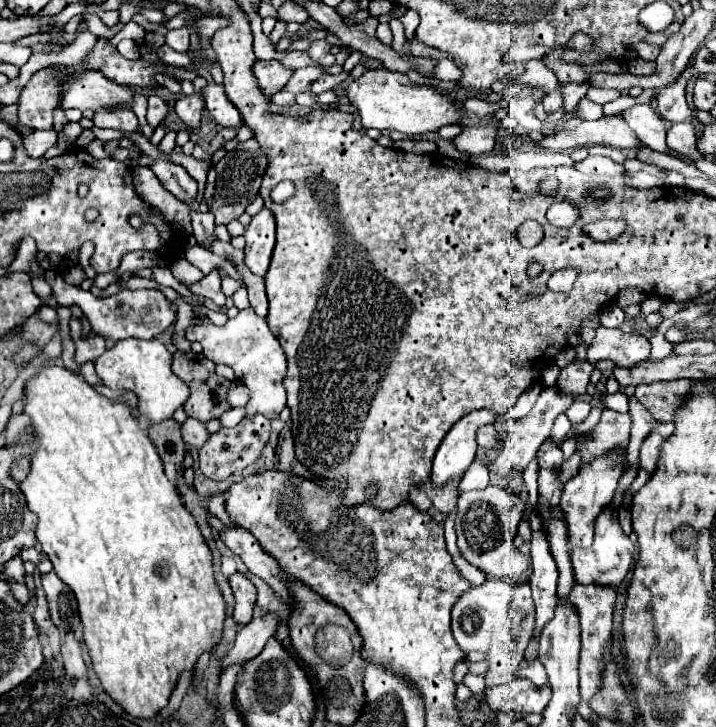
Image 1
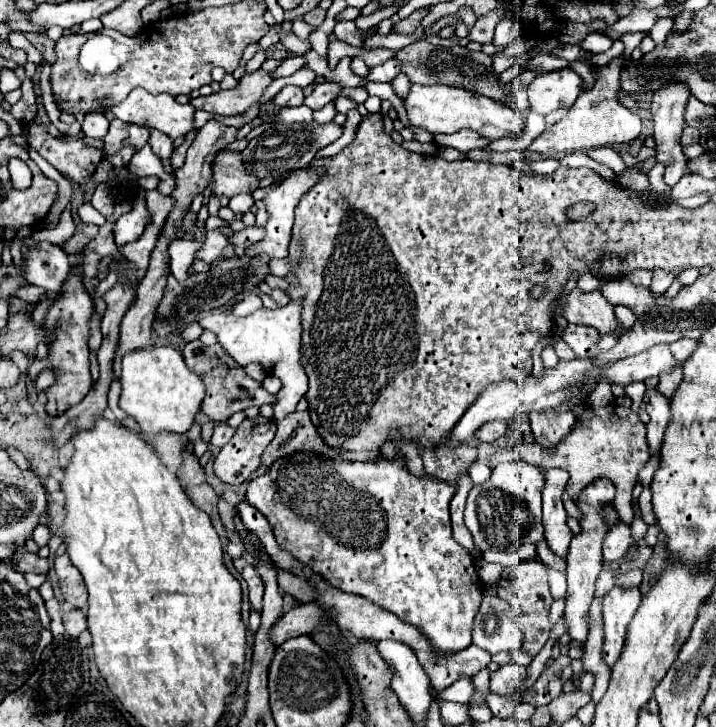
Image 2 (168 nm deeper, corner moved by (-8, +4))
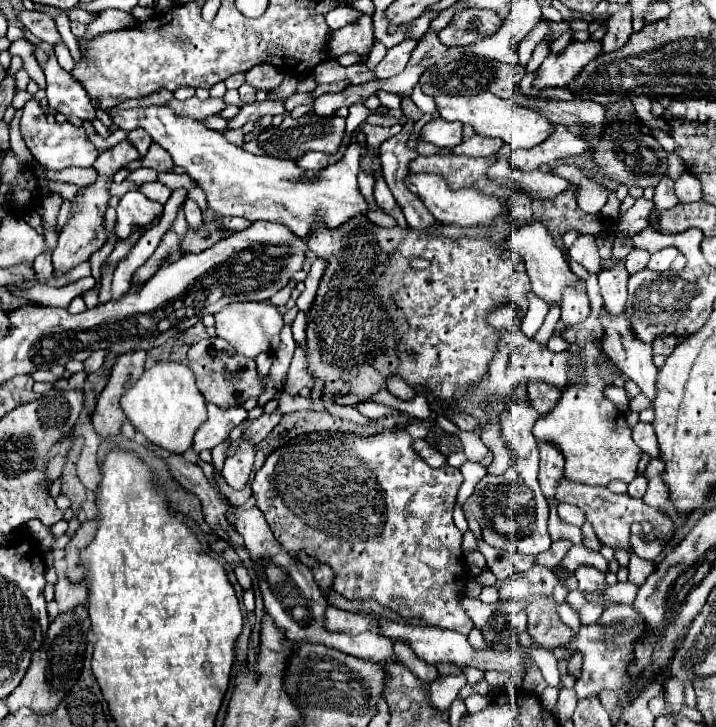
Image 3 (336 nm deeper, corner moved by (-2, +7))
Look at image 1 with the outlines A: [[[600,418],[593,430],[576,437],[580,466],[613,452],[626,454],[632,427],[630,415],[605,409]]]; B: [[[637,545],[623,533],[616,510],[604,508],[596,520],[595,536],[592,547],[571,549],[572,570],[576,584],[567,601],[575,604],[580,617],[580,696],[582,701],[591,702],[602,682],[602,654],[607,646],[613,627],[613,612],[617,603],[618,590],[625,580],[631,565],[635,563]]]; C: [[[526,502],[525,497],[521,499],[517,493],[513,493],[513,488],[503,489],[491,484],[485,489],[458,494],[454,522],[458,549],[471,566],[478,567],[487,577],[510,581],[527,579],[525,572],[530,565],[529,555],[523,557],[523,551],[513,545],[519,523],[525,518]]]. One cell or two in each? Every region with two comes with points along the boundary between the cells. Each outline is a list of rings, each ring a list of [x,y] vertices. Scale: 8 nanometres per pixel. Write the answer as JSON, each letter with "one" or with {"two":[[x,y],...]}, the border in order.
{"A":"one","B":{"two":[[576,583],[616,585],[618,587]]},"C":"one"}

